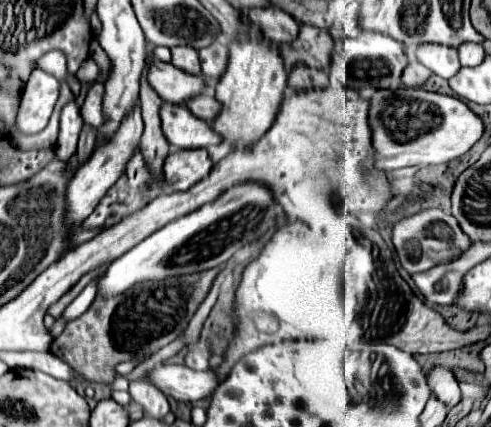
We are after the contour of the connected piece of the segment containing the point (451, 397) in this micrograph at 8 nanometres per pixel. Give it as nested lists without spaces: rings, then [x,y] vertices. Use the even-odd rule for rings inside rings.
[[[433,367],[427,375],[429,387],[433,389],[433,395],[441,399],[449,407],[457,405],[461,400],[461,391],[457,387],[455,375],[445,367]]]

